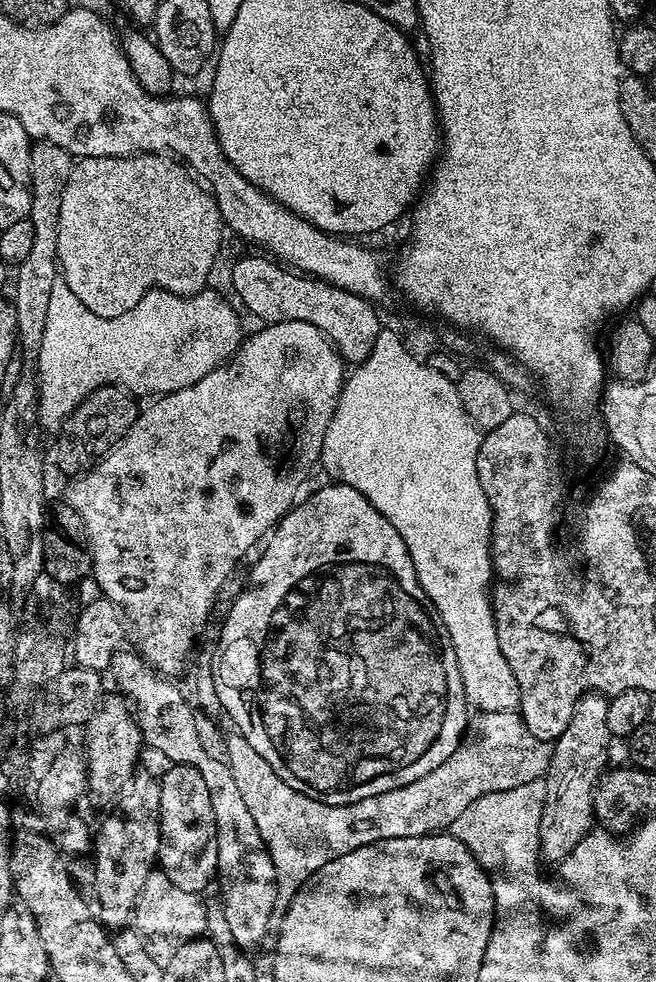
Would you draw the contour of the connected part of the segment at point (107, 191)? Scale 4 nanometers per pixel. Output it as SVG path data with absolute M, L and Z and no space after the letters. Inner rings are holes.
M142 152L139 156L123 156L122 158L94 158L85 156L77 159L70 170L70 178L62 190L62 210L58 210L58 250L56 262L59 275L70 286L74 298L86 306L94 314L102 318L118 318L118 314L126 314L126 310L134 310L138 302L153 288L161 288L173 292L176 296L193 296L195 292L205 291L208 275L216 264L216 255L220 252L220 243L226 237L224 219L216 205L211 191L181 161L167 155L154 152Z

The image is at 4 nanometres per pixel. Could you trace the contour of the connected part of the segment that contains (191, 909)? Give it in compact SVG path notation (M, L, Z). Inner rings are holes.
M159 870L153 871L137 900L134 929L144 939L142 948L161 965L168 963L175 952L184 944L203 937L207 930L207 906L195 892L181 890Z

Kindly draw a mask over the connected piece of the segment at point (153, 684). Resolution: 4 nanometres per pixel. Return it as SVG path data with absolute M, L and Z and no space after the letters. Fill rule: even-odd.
M121 648L110 658L109 673L131 703L143 743L163 754L172 764L190 765L198 769L210 791L218 842L217 885L222 910L229 923L233 940L239 949L250 952L265 938L272 912L276 910L277 870L270 858L265 840L234 781L225 759L216 760L203 746L193 705L173 685L171 679L145 663L137 651Z

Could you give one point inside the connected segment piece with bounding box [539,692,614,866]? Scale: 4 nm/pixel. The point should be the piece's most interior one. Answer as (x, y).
(580, 755)

